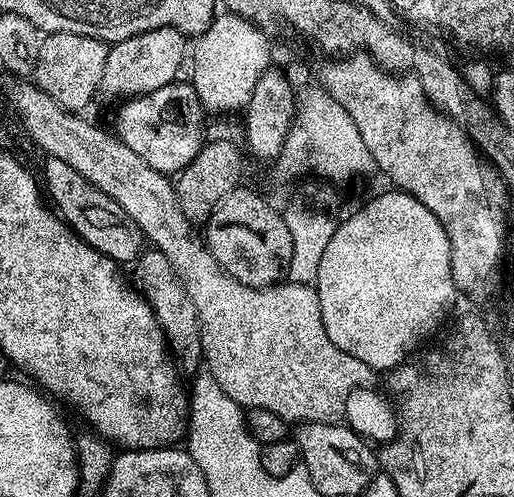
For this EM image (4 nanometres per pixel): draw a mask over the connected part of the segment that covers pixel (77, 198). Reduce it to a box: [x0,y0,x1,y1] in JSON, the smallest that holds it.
[41,159,145,266]

